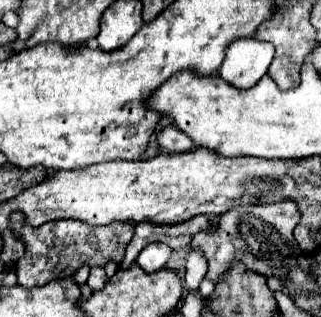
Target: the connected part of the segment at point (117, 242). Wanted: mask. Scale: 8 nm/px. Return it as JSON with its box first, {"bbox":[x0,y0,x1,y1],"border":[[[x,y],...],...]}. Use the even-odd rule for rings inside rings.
{"bbox":[16,219,134,289],"border":[[[66,219],[66,221],[50,221],[38,229],[26,227],[22,233],[26,253],[16,263],[18,285],[32,289],[50,283],[58,277],[72,277],[82,265],[98,265],[104,267],[106,263],[120,265],[124,257],[124,249],[134,235],[134,223],[110,223],[104,227],[92,227],[88,223]]]}

